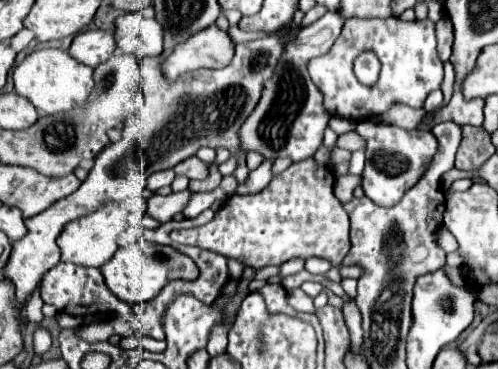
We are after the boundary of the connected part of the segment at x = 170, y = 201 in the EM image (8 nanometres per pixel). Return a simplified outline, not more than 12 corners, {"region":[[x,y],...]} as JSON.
{"region":[[192,191],[154,193],[148,199],[148,215],[166,223],[188,205]]}

